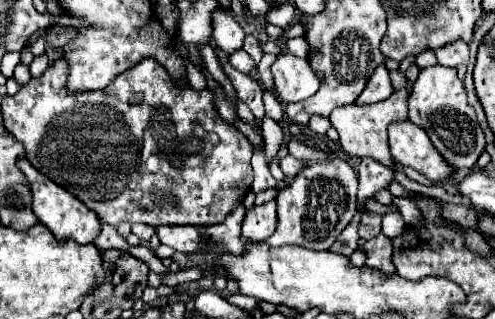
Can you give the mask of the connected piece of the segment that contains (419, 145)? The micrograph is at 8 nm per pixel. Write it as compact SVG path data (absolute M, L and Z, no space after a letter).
M412 122L392 124L388 128L390 152L402 166L410 166L424 174L434 184L456 184L452 166L436 152L434 144L422 128Z

